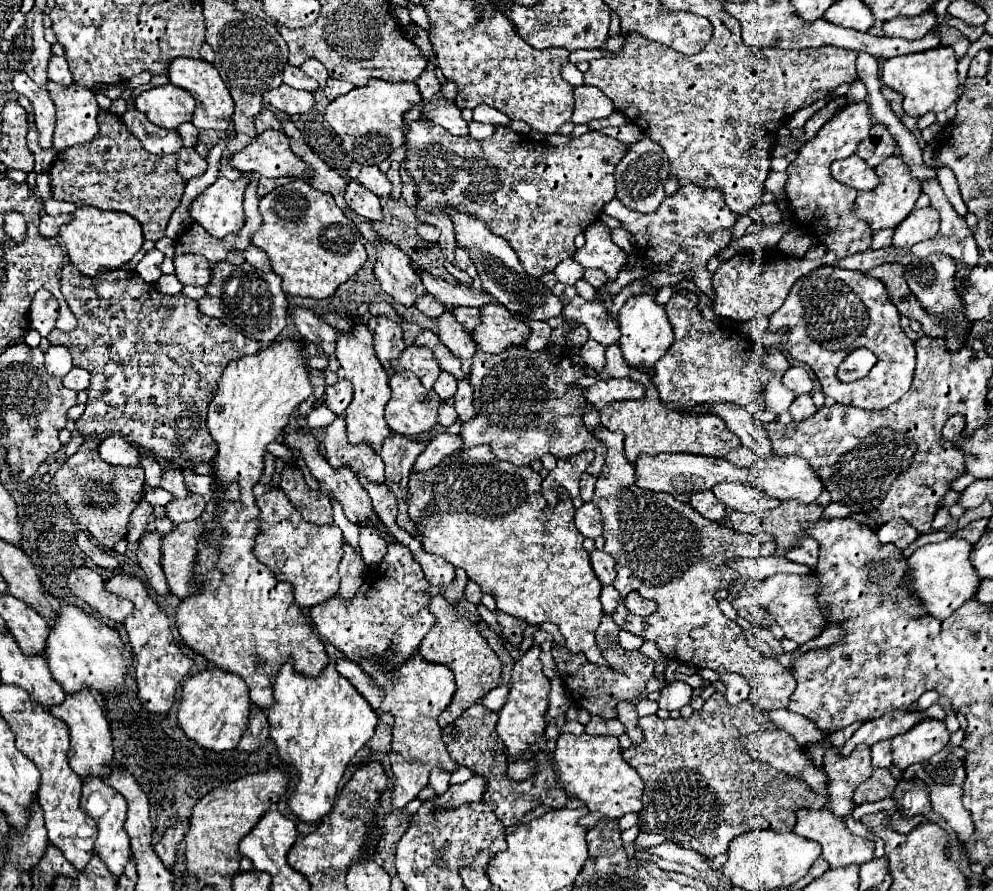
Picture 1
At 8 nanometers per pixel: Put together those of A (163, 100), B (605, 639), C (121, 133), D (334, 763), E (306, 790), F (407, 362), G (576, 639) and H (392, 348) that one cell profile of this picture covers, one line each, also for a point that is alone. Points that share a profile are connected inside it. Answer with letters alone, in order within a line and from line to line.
A
B
C
D E
F
G
H

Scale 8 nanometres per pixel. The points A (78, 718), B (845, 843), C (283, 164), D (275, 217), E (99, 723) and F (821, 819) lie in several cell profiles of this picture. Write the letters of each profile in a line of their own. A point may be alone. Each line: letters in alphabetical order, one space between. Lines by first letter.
A E
B F
C
D

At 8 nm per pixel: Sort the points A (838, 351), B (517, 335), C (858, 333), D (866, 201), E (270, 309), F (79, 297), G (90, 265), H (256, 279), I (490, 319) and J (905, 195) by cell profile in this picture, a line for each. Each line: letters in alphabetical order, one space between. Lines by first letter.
A C
B I
D J
E H
F
G

